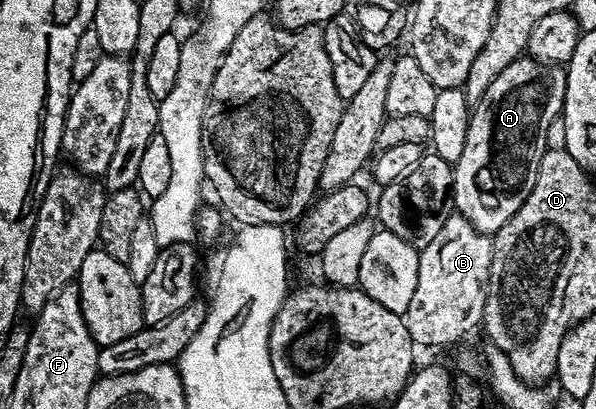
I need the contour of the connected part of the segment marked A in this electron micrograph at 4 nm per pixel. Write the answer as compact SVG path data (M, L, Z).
M529 57L512 61L488 85L484 97L473 104L468 125L468 141L464 141L464 153L460 153L460 161L453 164L454 194L453 206L457 214L463 215L476 230L493 236L510 220L512 213L524 205L528 193L532 193L532 185L536 185L536 169L540 169L540 157L548 150L546 138L548 125L562 114L562 106L566 100L566 72L561 66L552 63L538 63Z

